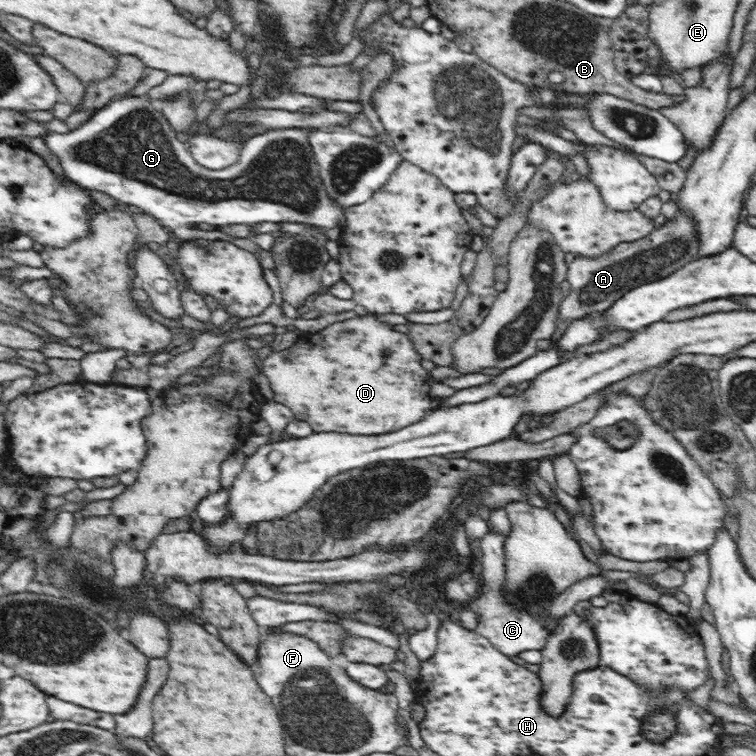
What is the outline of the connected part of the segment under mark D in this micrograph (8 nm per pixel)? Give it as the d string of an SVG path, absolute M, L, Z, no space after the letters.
M376 314L356 316L341 322L335 322L325 329L316 333L302 334L291 347L272 352L262 361L262 370L264 375L270 381L272 391L274 391L274 401L284 404L291 409L295 419L306 422L313 432L342 432L342 434L364 434L364 436L372 436L372 434L384 434L384 432L396 432L404 426L410 426L414 422L418 422L420 418L424 418L426 414L430 414L436 407L434 398L430 395L430 388L435 380L428 375L428 371L421 365L424 359L420 355L420 351L416 351L413 342L407 337L407 334L398 333L393 329L392 325L386 325L376 319Z

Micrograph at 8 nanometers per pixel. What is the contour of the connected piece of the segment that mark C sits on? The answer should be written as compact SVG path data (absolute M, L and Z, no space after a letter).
M489 531L481 538L482 556L480 563L482 565L481 574L484 577L483 593L477 599L472 600L468 606L478 615L475 630L486 637L494 645L494 648L498 649L502 654L518 656L521 652L527 650L540 651L543 649L546 646L550 632L545 629L539 616L534 616L525 610L516 610L504 598L504 543L506 539L506 534L496 533L496 531Z

